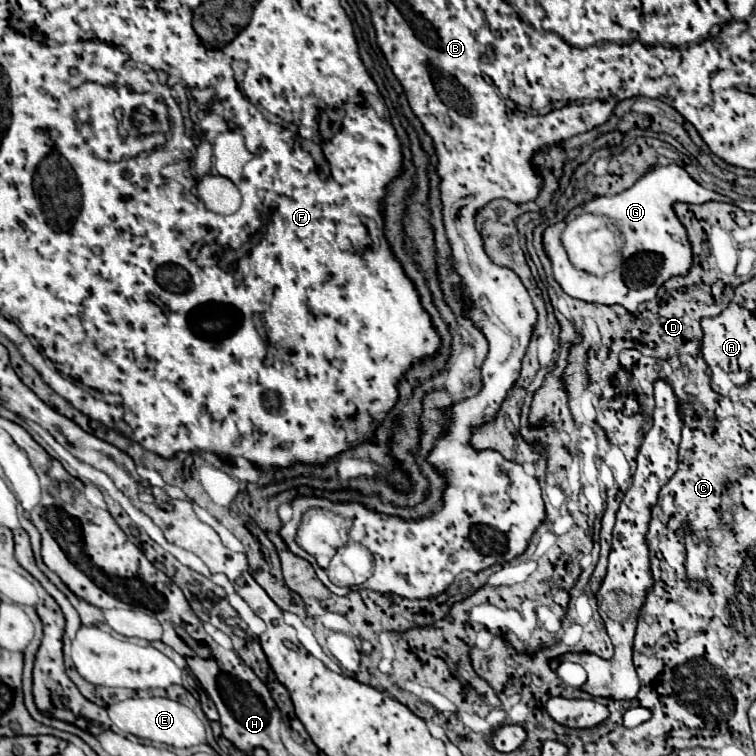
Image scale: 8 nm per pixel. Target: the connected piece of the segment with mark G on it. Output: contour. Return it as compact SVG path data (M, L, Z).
M677 164L649 168L649 172L645 172L629 190L617 194L617 198L597 196L591 202L573 208L577 210L575 214L579 212L595 212L595 214L581 214L569 220L565 230L561 232L561 242L559 238L547 238L545 228L543 248L553 264L553 278L571 298L605 306L619 304L633 314L637 312L637 306L641 302L653 300L653 296L657 294L657 290L665 280L669 280L671 276L687 274L691 266L691 246L687 240L687 232L677 220L673 204L675 202L705 204L709 200L717 202L725 200L731 203L731 200L723 198L721 194L699 186Z

